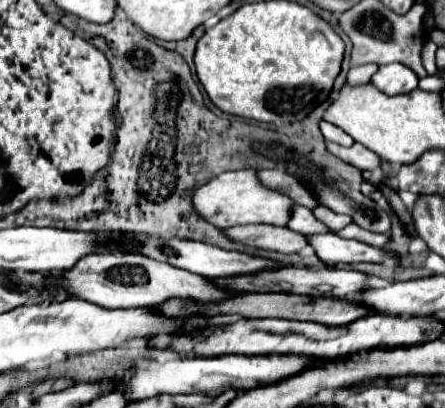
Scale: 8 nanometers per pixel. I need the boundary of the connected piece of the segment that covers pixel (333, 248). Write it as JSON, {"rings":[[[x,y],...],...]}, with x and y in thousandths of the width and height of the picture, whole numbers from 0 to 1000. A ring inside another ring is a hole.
{"rings":[[[748,569],[717,574],[717,578],[690,578],[694,603],[703,603],[712,632],[735,652],[748,657],[762,642],[775,647],[798,647],[798,642],[865,642],[874,632],[892,637],[888,623],[825,603],[802,588],[775,588],[762,583]]]}

